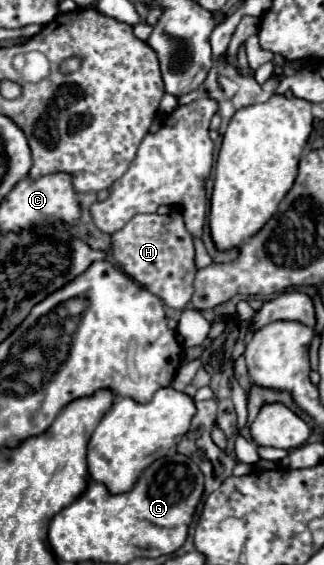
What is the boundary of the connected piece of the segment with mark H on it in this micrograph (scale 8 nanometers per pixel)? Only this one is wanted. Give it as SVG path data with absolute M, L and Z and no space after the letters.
M169 211L167 215L157 215L157 213L135 215L123 229L111 235L111 257L127 277L131 277L137 285L145 287L149 293L165 301L167 307L185 309L185 305L189 303L193 295L193 277L197 273L195 247L193 247L193 237L185 229L183 215L179 211Z

